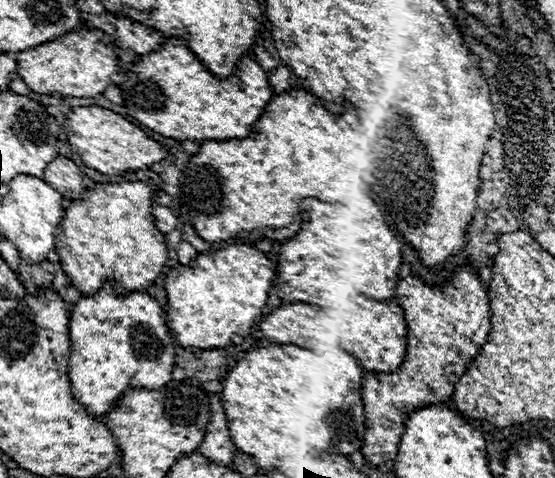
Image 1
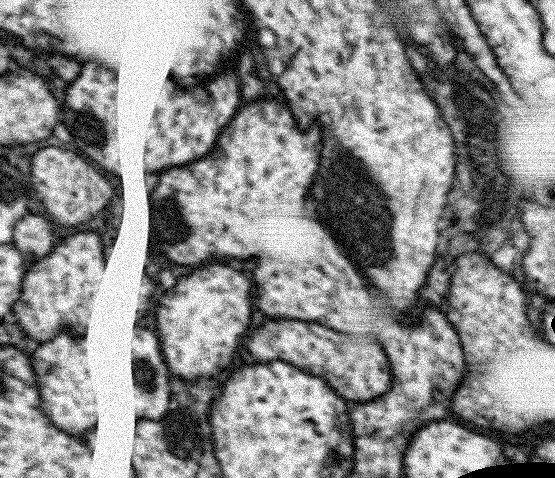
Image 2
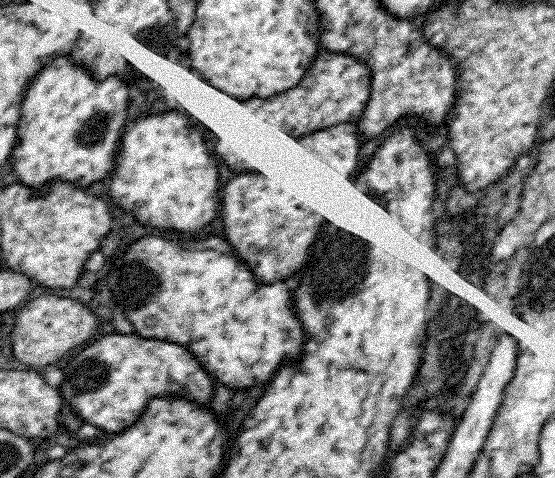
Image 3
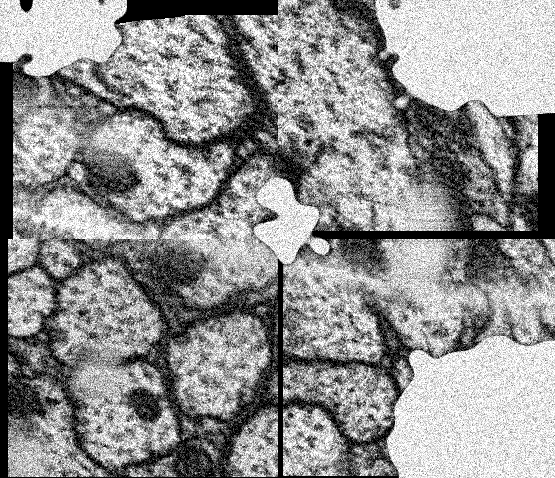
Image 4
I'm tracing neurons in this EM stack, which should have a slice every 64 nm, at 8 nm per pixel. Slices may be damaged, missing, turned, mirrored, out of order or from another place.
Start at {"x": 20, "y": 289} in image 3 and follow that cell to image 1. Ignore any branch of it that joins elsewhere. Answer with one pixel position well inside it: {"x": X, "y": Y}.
{"x": 65, "y": 176}

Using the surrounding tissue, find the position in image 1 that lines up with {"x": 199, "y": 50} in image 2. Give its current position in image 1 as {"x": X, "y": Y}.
{"x": 230, "y": 55}

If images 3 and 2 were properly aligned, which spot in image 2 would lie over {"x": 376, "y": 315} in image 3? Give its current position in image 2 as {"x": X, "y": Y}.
{"x": 398, "y": 170}

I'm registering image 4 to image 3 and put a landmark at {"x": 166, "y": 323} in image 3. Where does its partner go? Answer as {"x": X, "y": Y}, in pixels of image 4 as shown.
{"x": 197, "y": 225}

